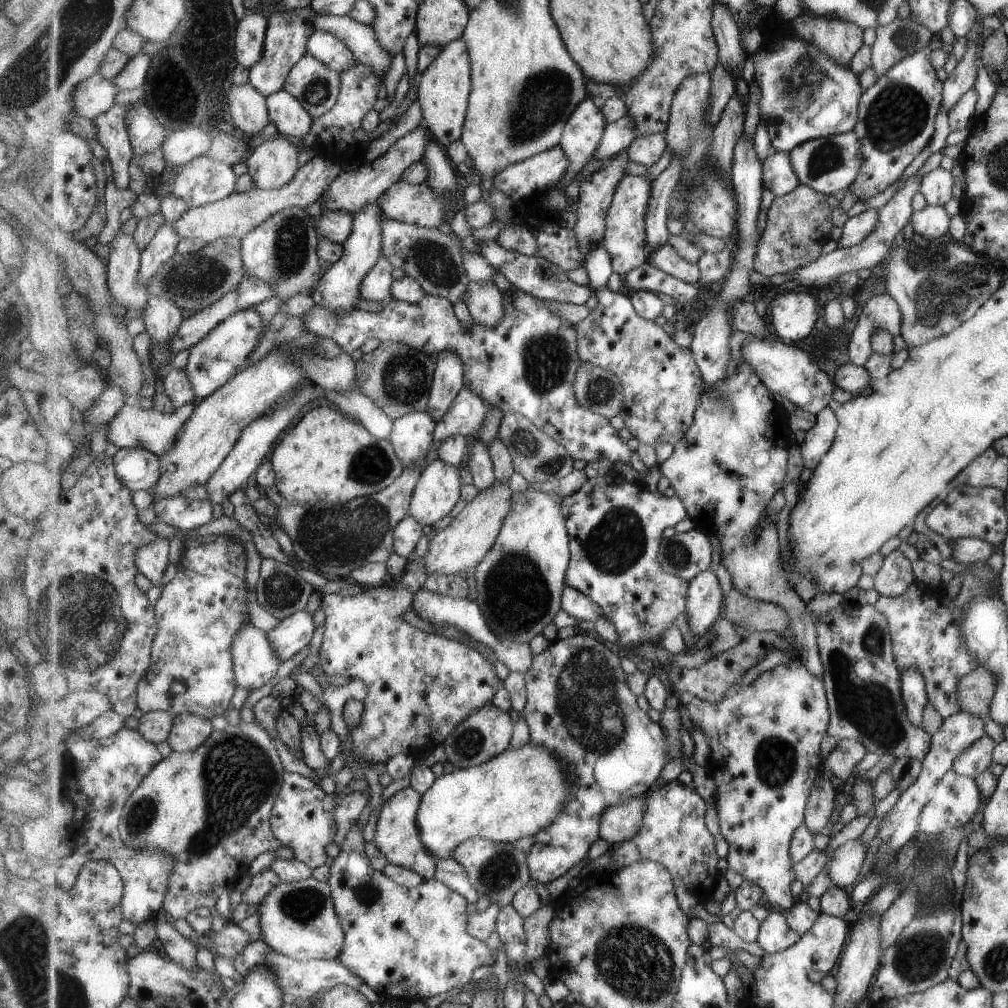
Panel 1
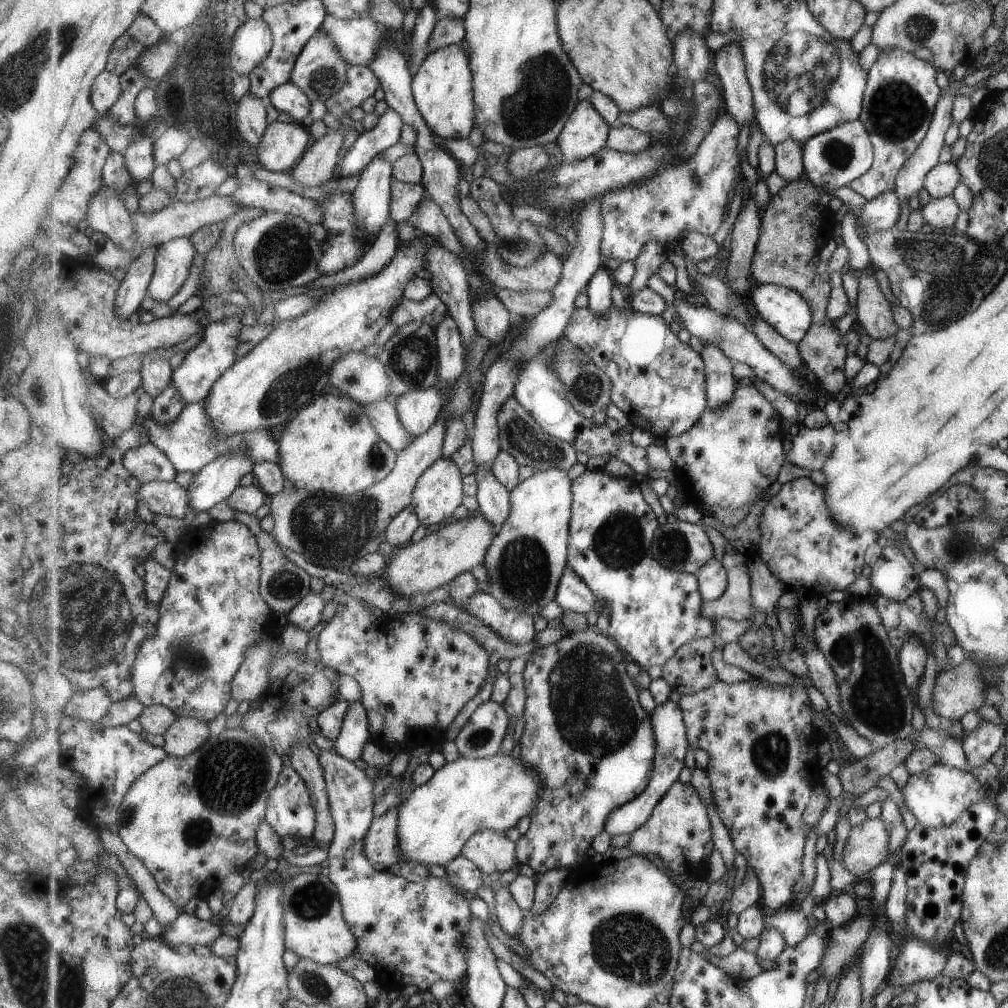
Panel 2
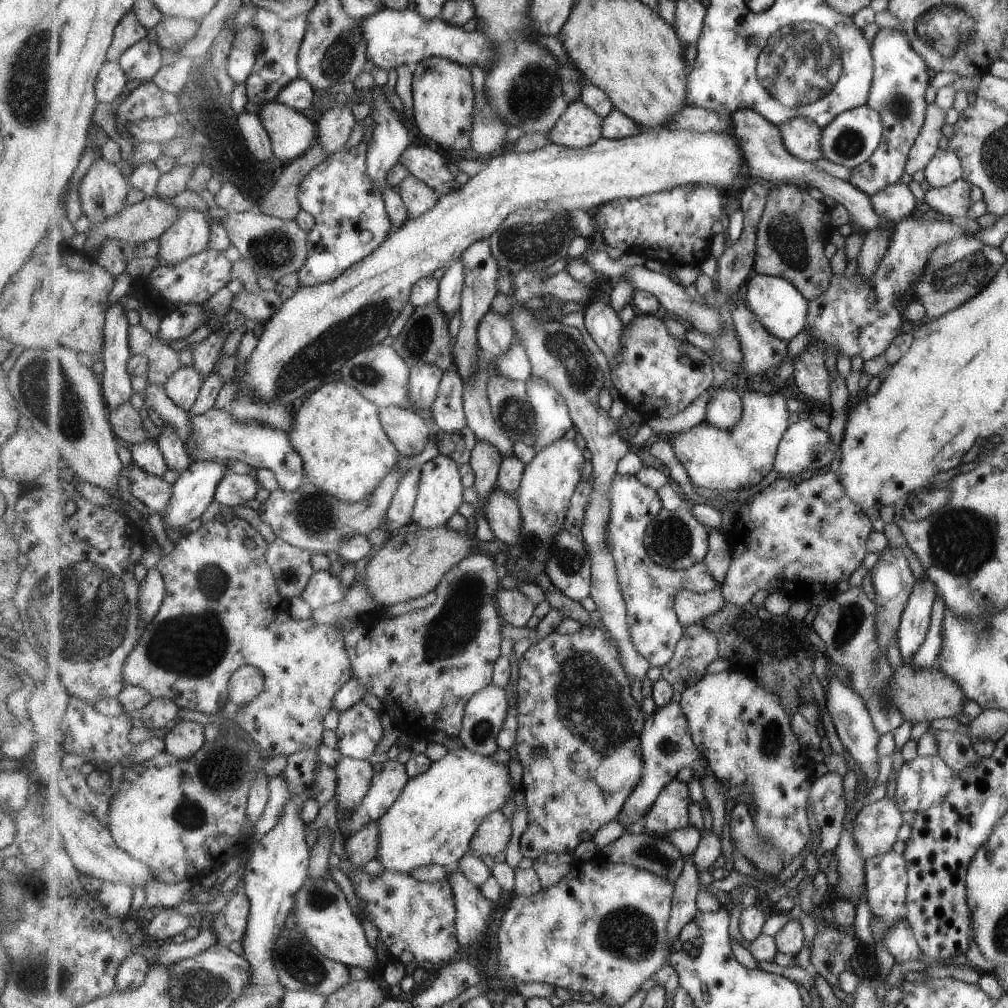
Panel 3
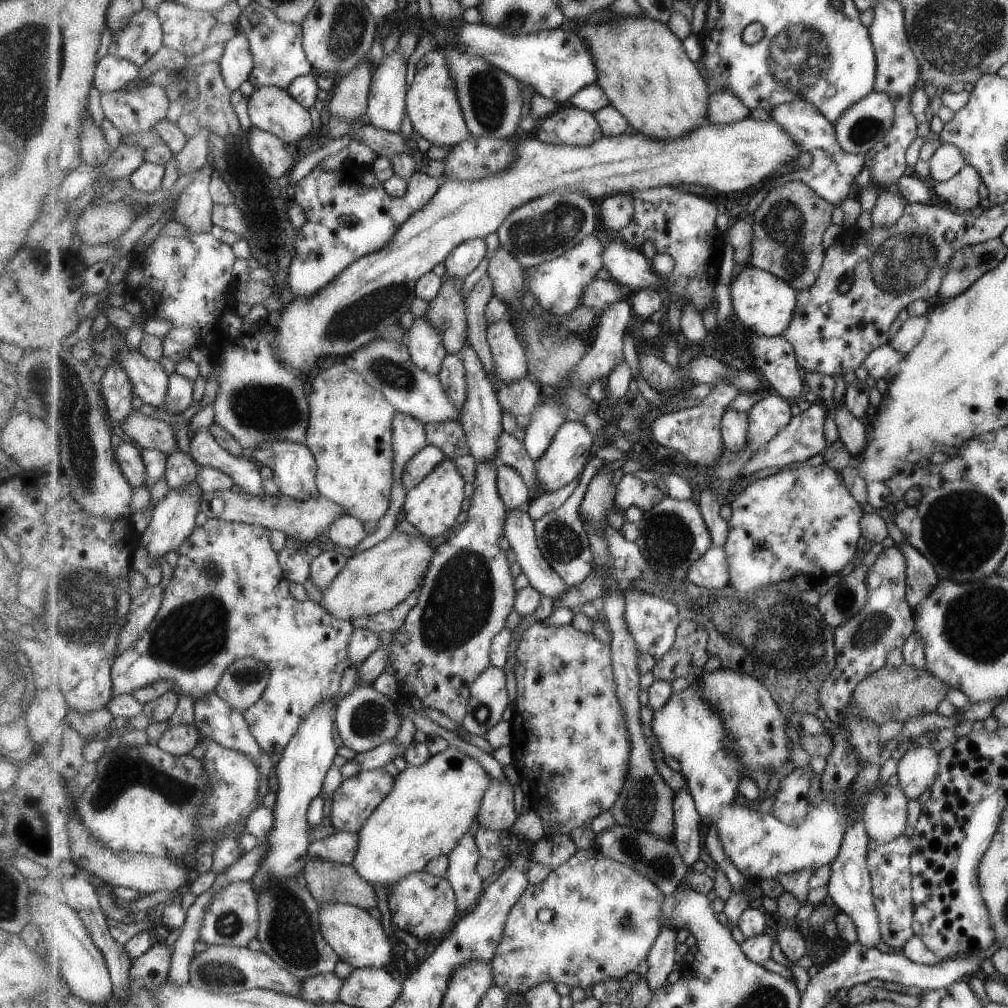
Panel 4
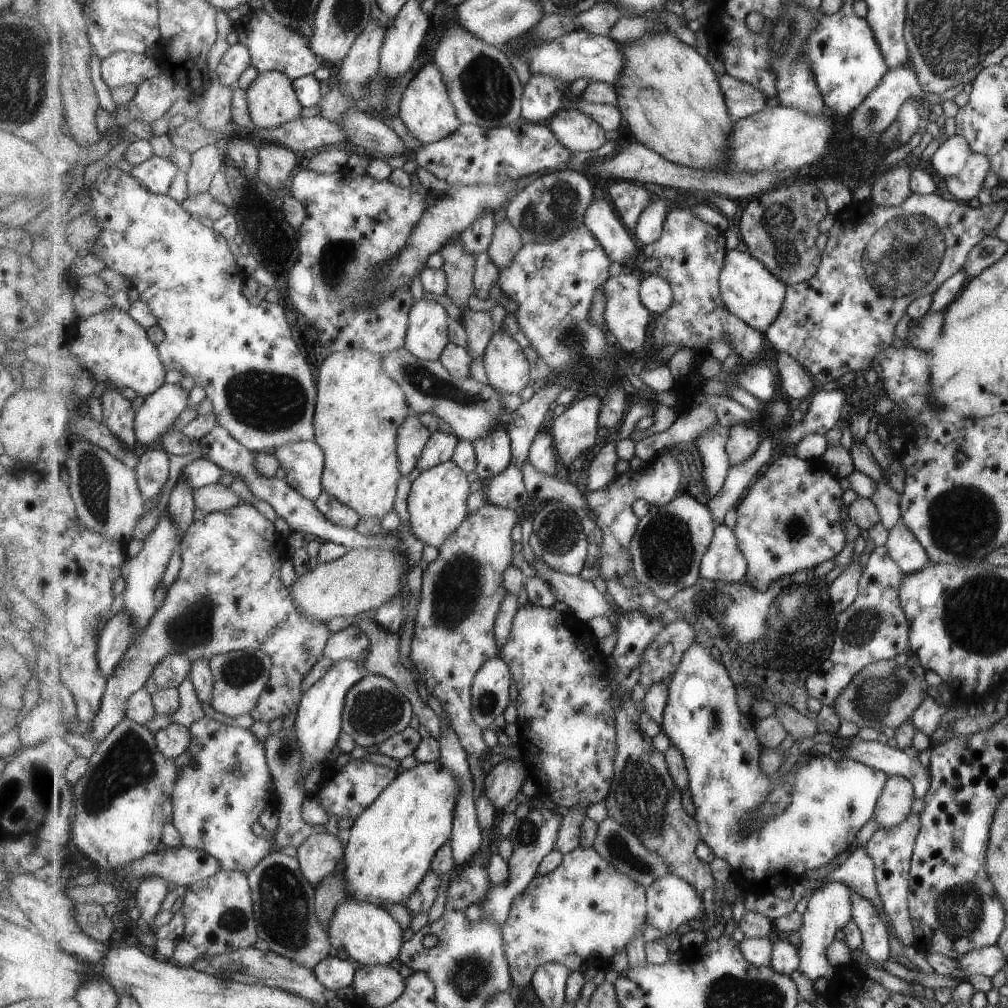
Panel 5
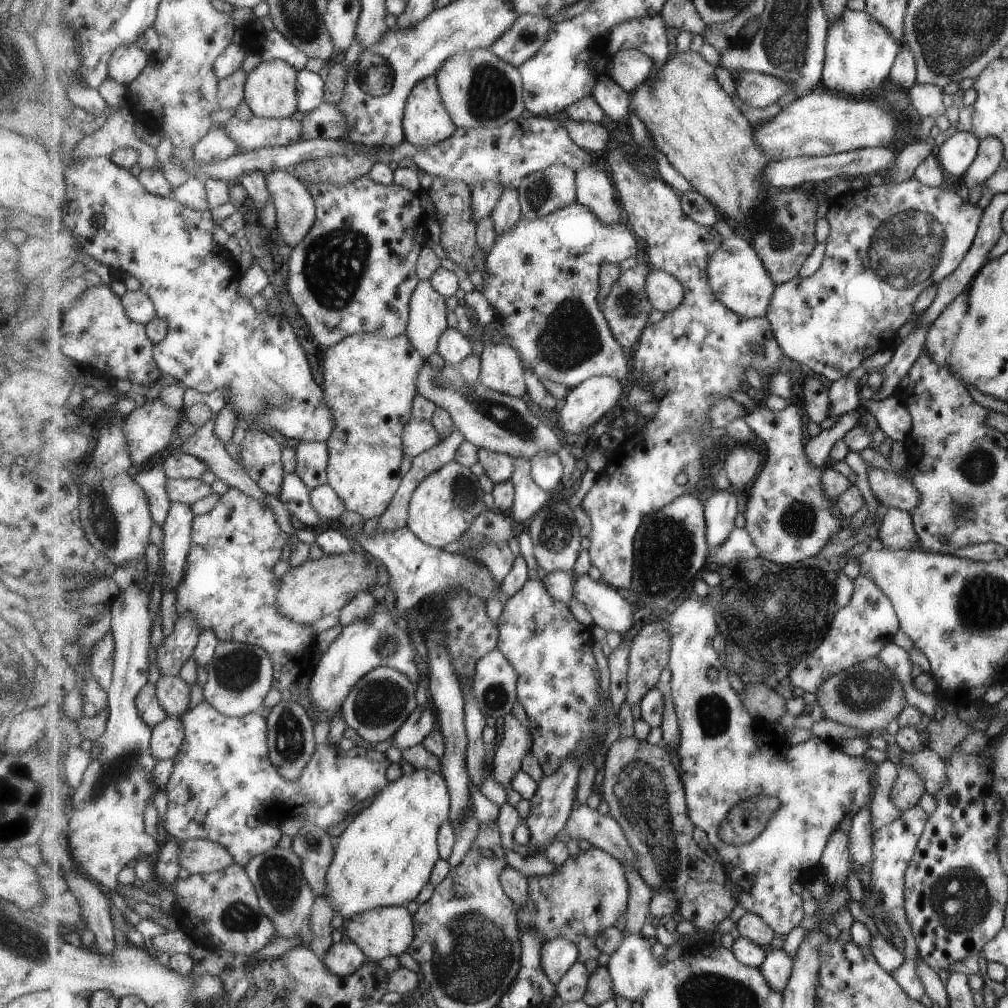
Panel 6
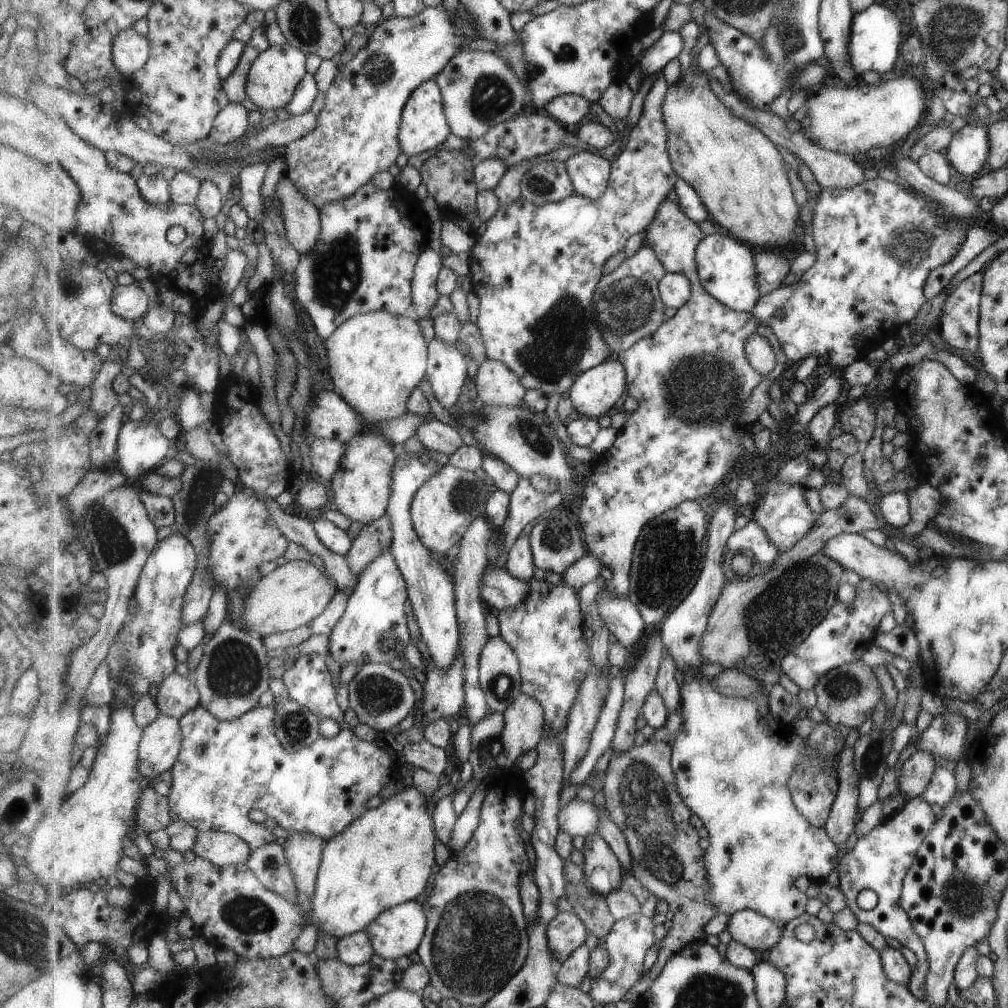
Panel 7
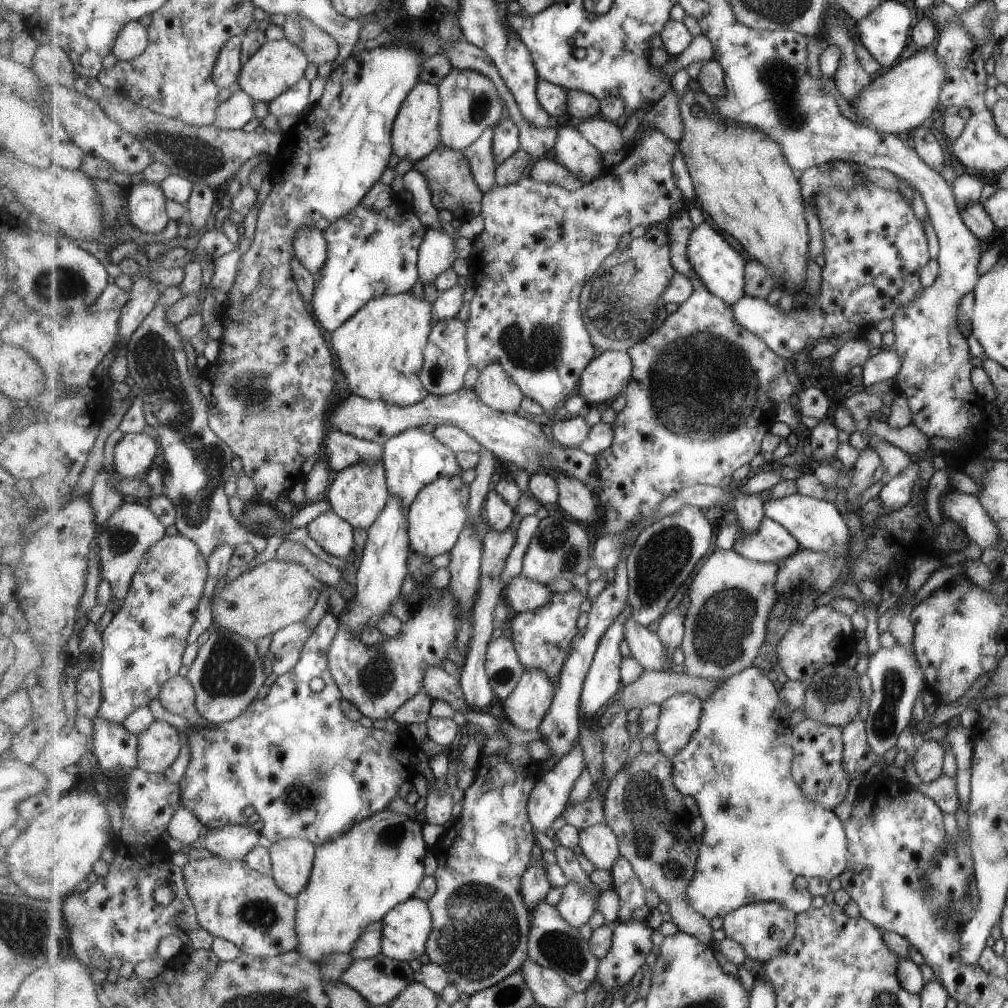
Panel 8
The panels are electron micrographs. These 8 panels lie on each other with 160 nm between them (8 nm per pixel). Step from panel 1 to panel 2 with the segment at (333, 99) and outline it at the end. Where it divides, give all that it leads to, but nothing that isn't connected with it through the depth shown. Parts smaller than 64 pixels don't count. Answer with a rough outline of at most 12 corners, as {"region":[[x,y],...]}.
{"region":[[329,32],[303,48],[291,81],[326,104],[348,82],[351,62]]}

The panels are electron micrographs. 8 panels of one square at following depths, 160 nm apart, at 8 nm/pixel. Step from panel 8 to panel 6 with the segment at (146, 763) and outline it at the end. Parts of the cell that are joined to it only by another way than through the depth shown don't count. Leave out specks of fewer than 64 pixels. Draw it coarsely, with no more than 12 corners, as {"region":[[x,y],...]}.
{"region":[[168,716],[152,727],[157,760],[173,760],[185,735],[183,720]]}

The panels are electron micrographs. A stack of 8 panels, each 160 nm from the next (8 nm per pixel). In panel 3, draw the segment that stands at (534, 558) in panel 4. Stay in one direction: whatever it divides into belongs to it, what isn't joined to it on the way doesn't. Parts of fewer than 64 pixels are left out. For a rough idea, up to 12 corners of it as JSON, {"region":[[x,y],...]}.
{"region":[[497,489],[485,518],[495,538],[517,546],[523,532],[518,500]]}

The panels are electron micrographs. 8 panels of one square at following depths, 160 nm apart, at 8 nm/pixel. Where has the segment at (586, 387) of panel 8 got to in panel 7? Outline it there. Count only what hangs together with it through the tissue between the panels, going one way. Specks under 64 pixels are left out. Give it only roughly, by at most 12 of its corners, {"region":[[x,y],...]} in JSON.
{"region":[[616,357],[581,373],[567,393],[574,415],[609,415],[628,390]]}

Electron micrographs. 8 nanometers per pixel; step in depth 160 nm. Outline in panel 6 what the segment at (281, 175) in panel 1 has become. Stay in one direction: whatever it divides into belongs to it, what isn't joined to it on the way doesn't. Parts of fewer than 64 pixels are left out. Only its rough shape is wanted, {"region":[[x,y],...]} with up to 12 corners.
{"region":[[260,62],[244,100],[257,117],[291,118],[301,71]]}

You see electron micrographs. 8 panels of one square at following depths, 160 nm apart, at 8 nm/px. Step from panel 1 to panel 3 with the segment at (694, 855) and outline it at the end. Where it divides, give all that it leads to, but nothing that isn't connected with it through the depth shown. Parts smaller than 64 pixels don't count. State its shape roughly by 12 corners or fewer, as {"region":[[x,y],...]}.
{"region":[[671,779],[644,819],[644,833],[666,838],[690,826],[689,784]]}

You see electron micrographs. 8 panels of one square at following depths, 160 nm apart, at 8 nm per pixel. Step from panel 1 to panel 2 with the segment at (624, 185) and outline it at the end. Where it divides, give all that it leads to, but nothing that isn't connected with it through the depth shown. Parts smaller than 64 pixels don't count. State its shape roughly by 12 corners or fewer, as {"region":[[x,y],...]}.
{"region":[[725,113],[681,166],[601,196],[604,262],[714,236],[741,170]]}

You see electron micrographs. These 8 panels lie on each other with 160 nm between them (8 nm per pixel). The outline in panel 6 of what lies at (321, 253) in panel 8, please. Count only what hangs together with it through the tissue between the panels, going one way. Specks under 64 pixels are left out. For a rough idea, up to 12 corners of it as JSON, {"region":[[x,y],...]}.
{"region":[[287,169],[266,175],[277,227],[295,248],[315,224],[316,202]]}

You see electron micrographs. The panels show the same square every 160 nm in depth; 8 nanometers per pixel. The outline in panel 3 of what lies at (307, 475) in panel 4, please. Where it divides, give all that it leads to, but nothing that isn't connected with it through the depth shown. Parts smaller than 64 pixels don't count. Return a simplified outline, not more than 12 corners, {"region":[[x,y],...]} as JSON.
{"region":[[193,416],[193,461],[239,460],[275,472],[288,492],[308,483],[289,434],[237,422]]}

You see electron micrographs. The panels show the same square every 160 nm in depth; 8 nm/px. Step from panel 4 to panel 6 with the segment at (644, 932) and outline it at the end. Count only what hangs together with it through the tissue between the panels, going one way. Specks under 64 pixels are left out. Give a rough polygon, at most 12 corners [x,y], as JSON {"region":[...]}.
{"region":[[599,847],[531,875],[520,929],[596,940],[626,914],[624,864]]}

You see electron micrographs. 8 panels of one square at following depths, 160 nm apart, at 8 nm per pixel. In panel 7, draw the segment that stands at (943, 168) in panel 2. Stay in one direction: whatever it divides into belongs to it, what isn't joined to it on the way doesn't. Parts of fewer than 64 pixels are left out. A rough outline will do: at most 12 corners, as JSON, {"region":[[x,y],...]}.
{"region":[[965,124],[943,150],[959,174],[969,176],[988,153],[986,128]]}

